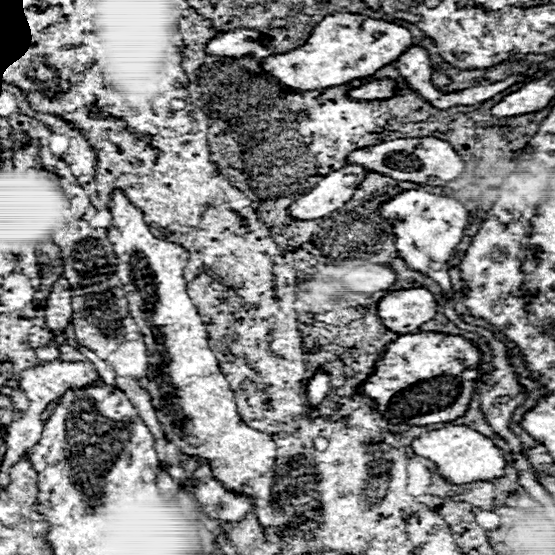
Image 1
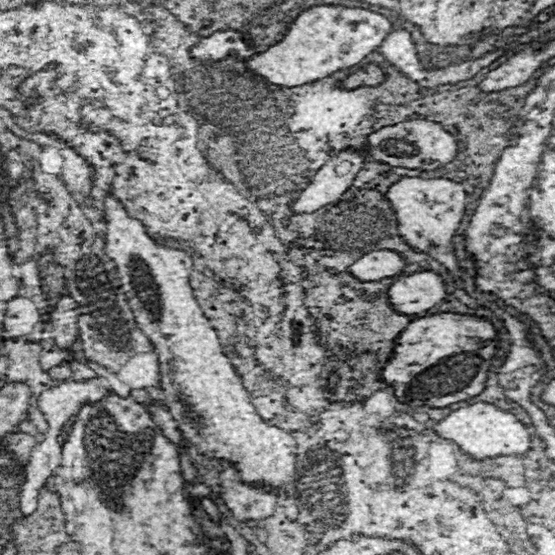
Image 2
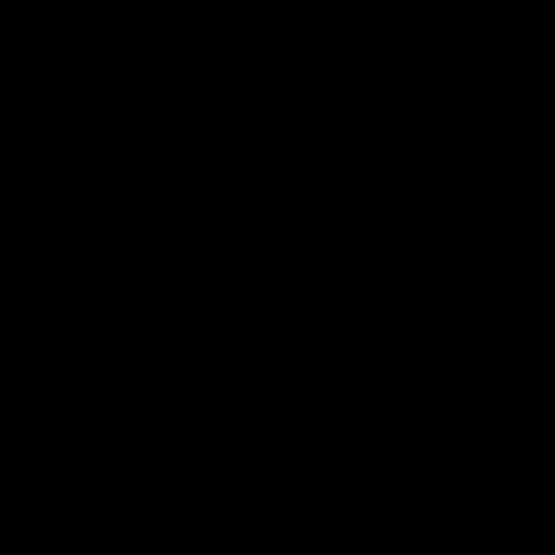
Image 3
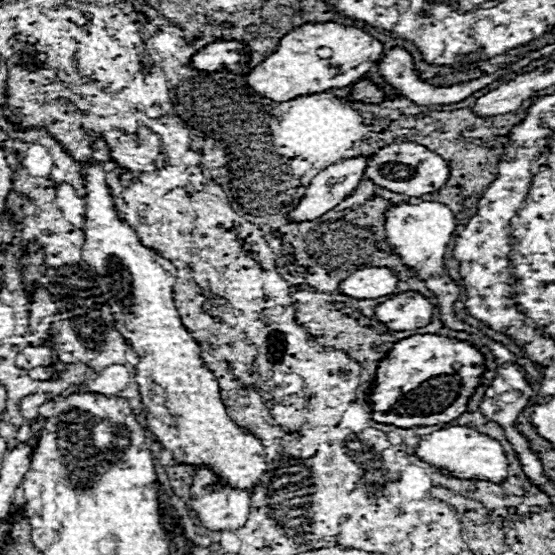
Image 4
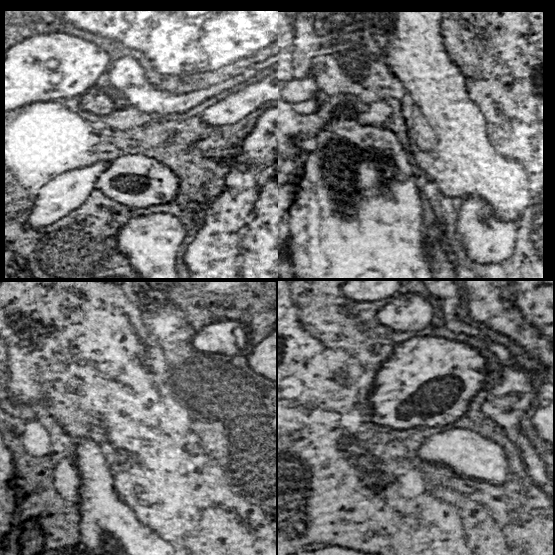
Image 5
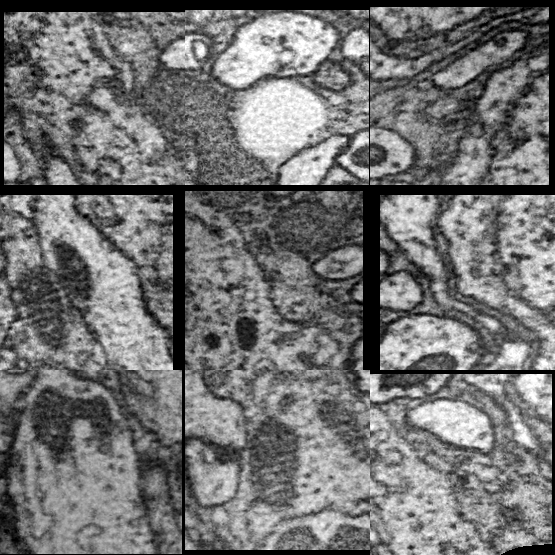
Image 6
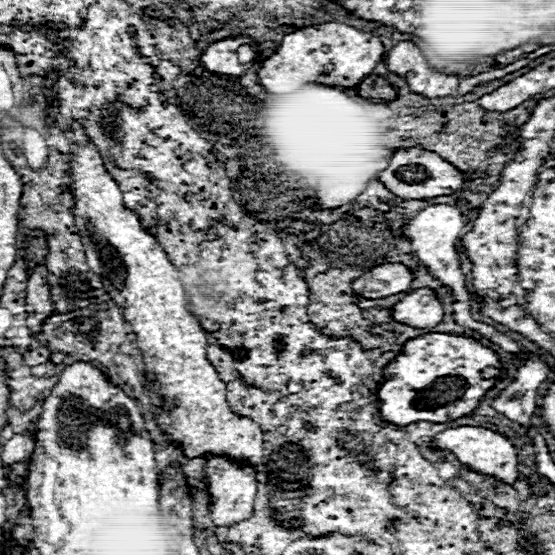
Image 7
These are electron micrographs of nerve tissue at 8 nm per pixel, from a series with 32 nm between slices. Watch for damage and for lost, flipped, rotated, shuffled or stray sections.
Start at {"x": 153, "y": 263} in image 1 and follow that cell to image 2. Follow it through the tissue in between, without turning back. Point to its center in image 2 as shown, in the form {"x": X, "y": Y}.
{"x": 216, "y": 413}

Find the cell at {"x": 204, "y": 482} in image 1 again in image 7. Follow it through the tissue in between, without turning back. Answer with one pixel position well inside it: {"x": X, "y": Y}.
{"x": 233, "y": 488}

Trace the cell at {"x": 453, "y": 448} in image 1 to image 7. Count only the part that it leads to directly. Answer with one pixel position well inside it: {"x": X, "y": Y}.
{"x": 481, "y": 450}

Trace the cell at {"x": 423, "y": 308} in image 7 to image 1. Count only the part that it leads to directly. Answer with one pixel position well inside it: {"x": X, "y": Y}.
{"x": 404, "y": 311}

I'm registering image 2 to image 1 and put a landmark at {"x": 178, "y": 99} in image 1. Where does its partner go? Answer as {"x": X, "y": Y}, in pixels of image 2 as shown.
{"x": 164, "y": 108}

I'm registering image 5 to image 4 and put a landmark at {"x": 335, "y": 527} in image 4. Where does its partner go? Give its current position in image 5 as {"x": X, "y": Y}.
{"x": 333, "y": 530}

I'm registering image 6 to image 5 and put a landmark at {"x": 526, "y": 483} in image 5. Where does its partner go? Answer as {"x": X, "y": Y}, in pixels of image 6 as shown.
{"x": 509, "y": 449}

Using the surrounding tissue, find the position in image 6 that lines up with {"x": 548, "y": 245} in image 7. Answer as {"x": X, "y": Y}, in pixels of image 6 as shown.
{"x": 527, "y": 220}

